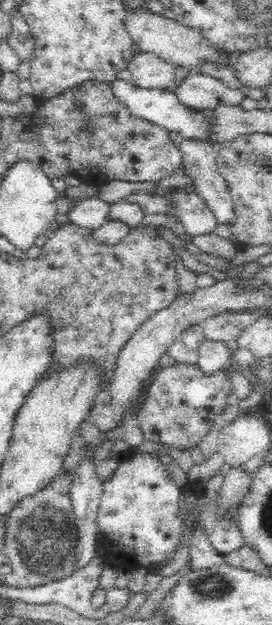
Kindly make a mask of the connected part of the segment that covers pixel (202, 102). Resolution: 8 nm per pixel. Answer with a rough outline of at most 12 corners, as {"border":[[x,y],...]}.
{"border":[[199,72],[176,85],[183,106],[201,112],[241,105],[240,89]]}

